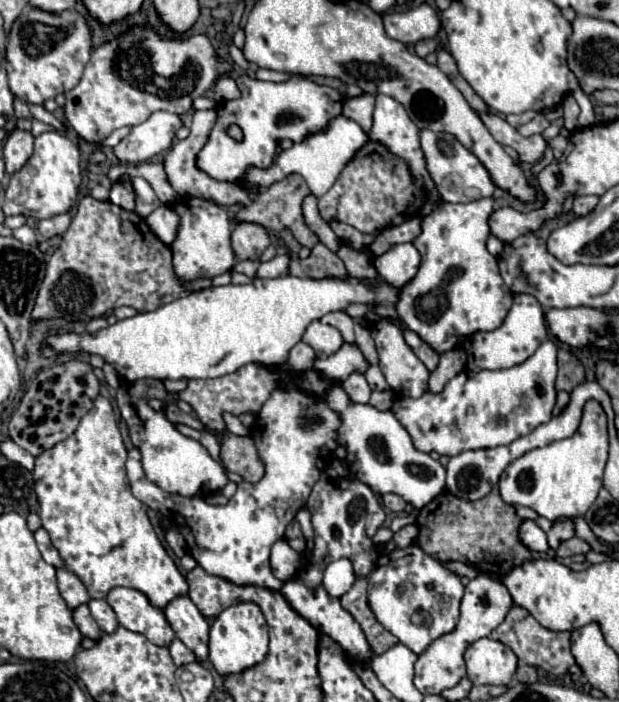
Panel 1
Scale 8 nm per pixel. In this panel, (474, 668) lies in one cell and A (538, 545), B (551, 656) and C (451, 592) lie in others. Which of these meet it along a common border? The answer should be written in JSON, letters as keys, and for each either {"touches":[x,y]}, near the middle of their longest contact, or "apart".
{"A":"apart","B":{"touches":[507,646]},"C":"apart"}

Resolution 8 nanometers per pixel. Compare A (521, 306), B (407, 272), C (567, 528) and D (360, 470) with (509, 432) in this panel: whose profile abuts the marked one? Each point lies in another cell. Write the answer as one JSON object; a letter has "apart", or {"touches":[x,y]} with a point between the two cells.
{"A":{"touches":[506,367]},"B":"apart","C":"apart","D":{"touches":[408,432]}}

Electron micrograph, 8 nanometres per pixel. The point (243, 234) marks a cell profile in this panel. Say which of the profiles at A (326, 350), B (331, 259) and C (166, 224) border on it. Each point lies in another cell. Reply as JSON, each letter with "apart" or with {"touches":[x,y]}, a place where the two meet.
{"A":"apart","B":"apart","C":"apart"}

